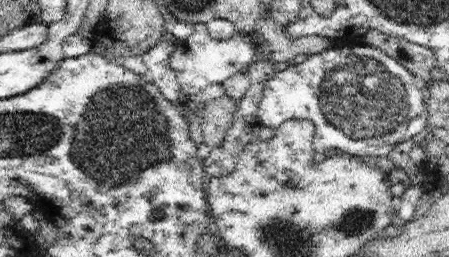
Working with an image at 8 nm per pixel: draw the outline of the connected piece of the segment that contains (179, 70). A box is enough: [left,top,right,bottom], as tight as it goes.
[170,23,257,95]

